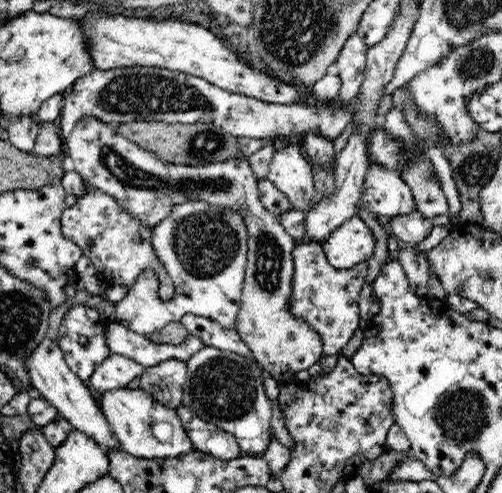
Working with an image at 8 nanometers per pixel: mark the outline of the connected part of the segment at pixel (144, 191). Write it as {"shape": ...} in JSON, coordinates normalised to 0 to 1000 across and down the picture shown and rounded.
{"shape":[[[167,235],[153,245],[145,268],[127,296],[145,323],[147,347],[155,349],[181,377],[225,398],[247,426],[247,432],[273,440],[285,456],[297,460],[317,454],[351,416],[375,408],[408,408],[440,424],[458,424],[482,434],[484,450],[494,465],[494,513],[484,592],[468,673],[498,708],[502,726],[514,742],[534,755],[556,781],[588,771],[598,751],[614,751],[641,724],[639,684],[622,669],[614,653],[588,645],[574,629],[574,613],[582,600],[582,568],[586,554],[584,505],[592,495],[558,452],[558,444],[534,430],[524,414],[522,394],[514,383],[514,361],[508,357],[492,320],[460,320],[456,325],[408,335],[367,335],[333,331],[321,318],[293,302],[285,302],[265,286],[229,270],[231,254],[197,245],[185,235]]]}

